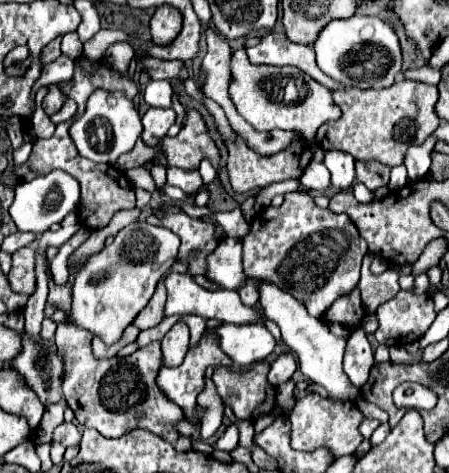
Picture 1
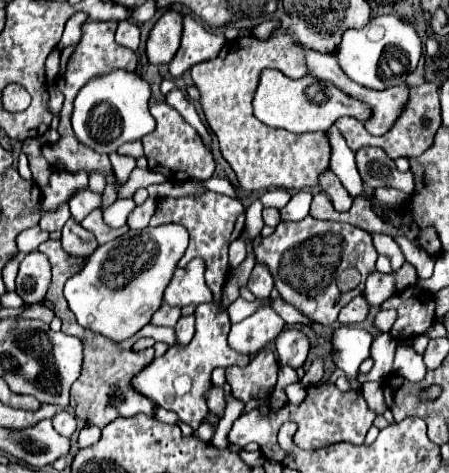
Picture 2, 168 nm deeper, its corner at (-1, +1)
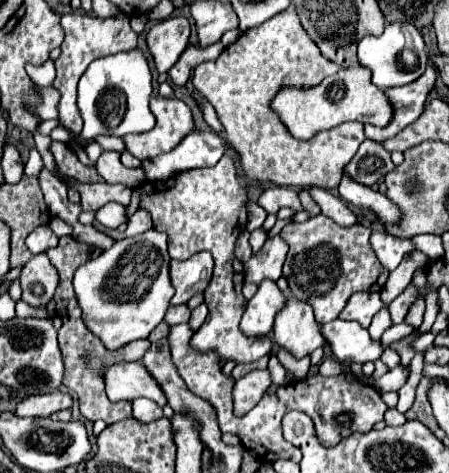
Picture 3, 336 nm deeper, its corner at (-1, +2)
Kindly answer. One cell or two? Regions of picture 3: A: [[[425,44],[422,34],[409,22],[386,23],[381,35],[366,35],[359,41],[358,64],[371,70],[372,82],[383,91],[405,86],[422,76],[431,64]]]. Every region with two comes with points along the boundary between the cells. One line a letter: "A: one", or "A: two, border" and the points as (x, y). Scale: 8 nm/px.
A: one

